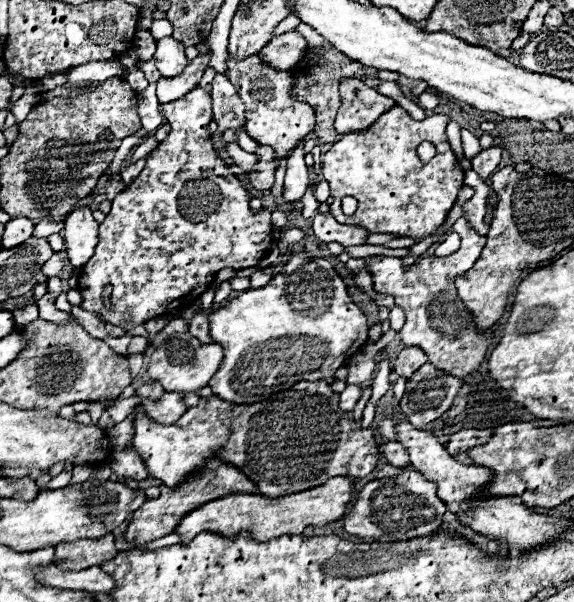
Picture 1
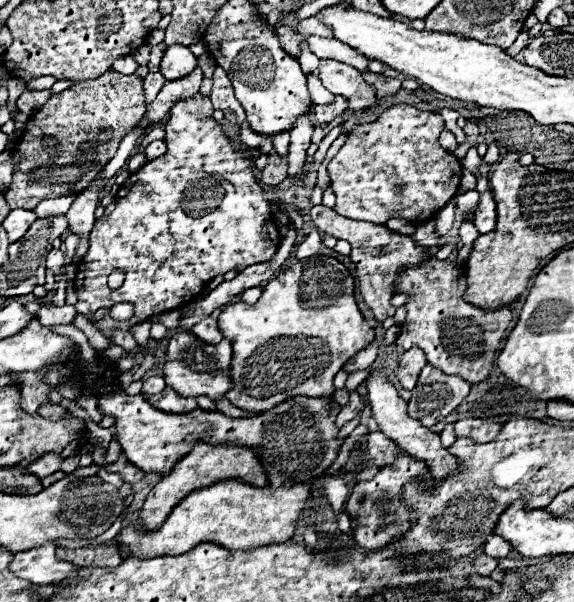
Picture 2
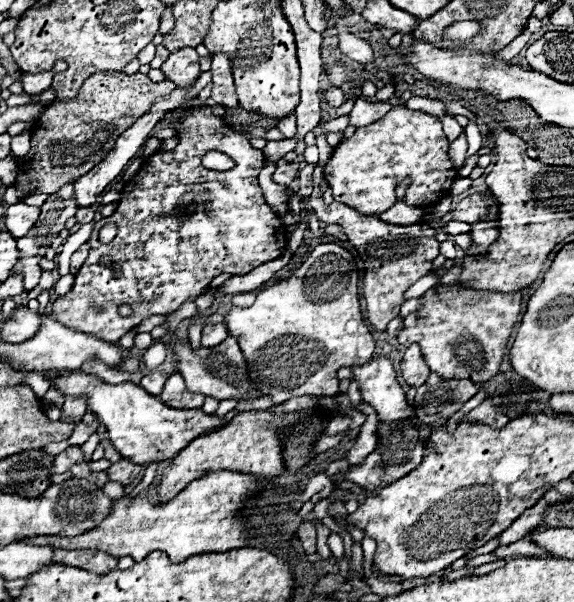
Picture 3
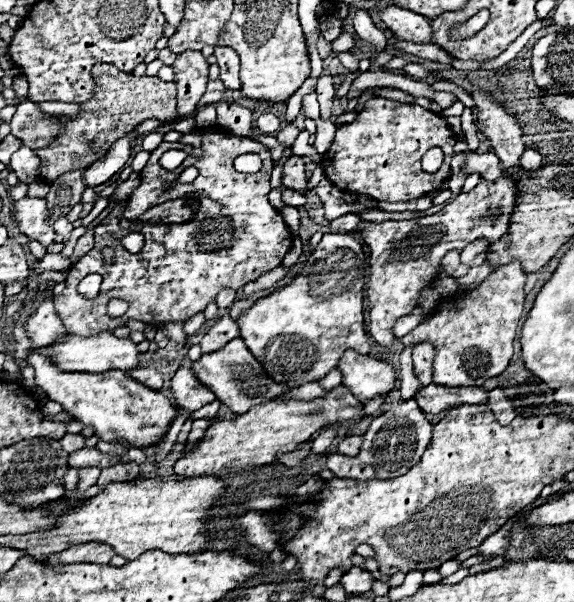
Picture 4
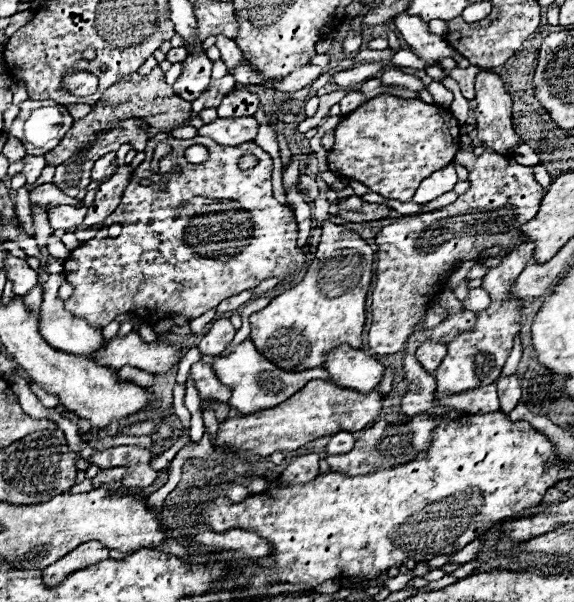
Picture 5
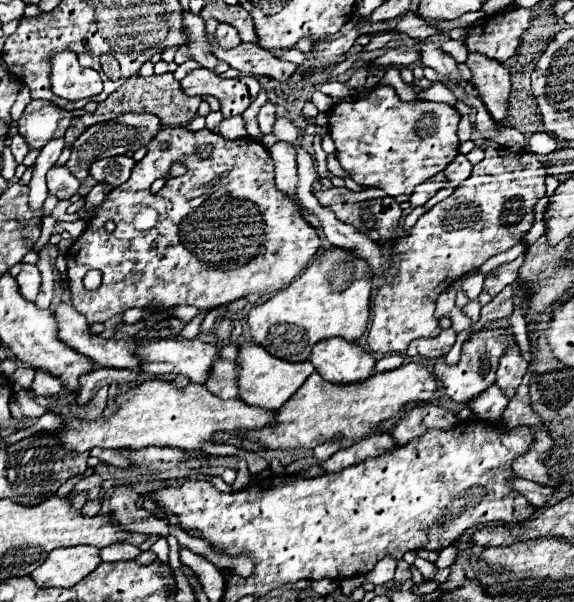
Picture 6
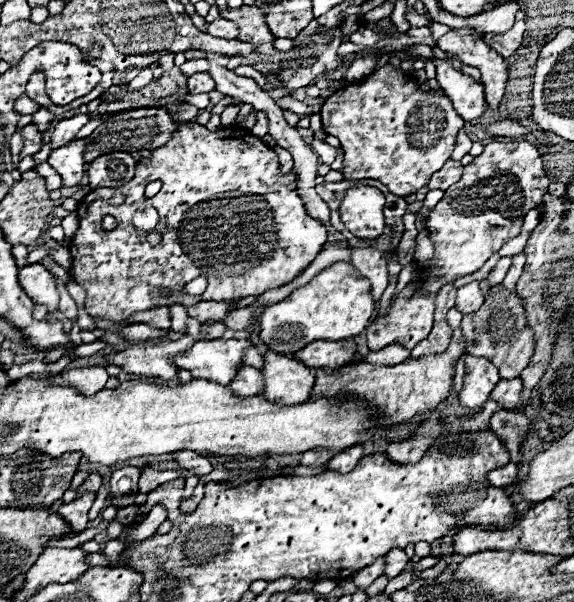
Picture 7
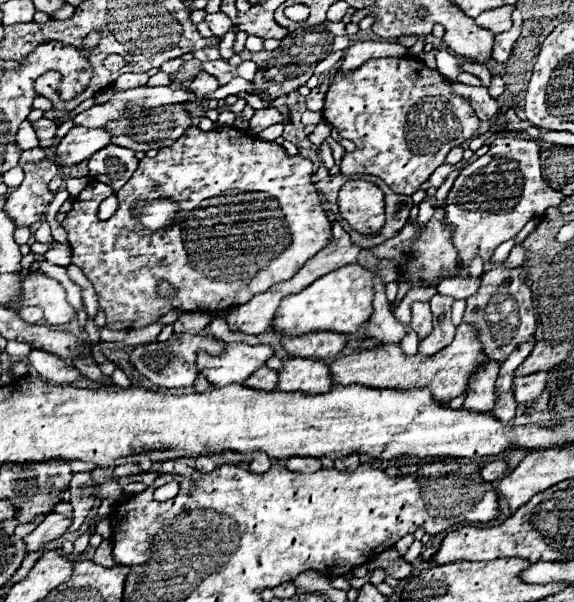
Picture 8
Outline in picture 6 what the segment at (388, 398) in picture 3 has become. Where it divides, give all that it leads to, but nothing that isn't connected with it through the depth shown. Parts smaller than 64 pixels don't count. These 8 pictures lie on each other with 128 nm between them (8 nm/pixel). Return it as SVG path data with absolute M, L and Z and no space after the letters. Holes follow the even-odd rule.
M344 338L322 340L312 348L310 362L328 382L362 382L374 374L376 360L356 342Z

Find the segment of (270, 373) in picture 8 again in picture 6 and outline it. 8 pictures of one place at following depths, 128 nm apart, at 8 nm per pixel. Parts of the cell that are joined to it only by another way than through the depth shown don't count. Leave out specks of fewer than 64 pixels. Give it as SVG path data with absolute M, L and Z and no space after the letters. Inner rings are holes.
M218 360L214 362L212 370L210 370L210 378L206 378L204 386L224 398L224 400L230 400L230 398L238 398L238 384L236 384L236 364L234 362L228 362L228 360Z

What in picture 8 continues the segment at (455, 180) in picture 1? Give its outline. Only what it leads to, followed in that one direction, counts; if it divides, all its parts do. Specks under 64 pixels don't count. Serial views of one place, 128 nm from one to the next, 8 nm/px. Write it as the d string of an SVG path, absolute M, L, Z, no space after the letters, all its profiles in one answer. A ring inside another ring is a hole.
M376 58L362 64L356 72L344 74L338 70L336 80L326 92L326 104L322 118L338 130L342 138L356 144L354 152L346 152L342 158L342 174L370 174L384 180L392 192L412 196L420 190L420 184L444 164L448 152L464 144L478 130L478 118L468 100L450 92L450 82L436 70L430 70L416 58Z

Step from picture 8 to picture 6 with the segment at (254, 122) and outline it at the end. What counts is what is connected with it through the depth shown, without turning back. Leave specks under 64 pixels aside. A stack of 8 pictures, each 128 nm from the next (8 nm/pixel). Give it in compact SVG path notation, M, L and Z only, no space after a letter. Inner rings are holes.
M266 102L260 112L258 112L258 122L260 122L260 130L262 134L272 134L274 128L274 118L276 118L276 106Z

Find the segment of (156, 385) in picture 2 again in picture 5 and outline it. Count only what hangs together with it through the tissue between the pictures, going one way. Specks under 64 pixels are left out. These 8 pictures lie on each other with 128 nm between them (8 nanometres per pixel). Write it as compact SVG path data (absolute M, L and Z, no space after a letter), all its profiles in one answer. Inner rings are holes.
M124 366L122 372L120 372L120 370L116 370L116 372L118 372L118 376L120 376L122 380L134 382L134 384L138 384L138 386L142 386L142 388L148 388L148 386L152 386L152 382L154 382L154 374L146 374L144 370L134 372L134 366ZM124 370L128 370L128 372L124 372Z

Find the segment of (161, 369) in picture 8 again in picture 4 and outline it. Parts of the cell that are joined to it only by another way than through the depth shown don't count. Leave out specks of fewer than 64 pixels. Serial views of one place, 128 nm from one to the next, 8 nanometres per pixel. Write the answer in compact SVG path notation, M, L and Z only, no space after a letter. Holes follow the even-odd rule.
M46 296L42 300L38 310L24 322L24 330L26 330L26 336L32 344L32 348L48 346L54 340L58 340L62 336L68 336L64 324L60 322L60 318L54 312L52 296Z

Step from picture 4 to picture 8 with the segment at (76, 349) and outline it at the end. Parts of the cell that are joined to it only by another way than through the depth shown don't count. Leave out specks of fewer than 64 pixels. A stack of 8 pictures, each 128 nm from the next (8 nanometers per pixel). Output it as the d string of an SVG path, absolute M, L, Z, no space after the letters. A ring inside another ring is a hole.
M228 342L222 354L212 356L206 350L198 350L196 366L198 372L216 388L228 384L242 384L246 378L256 372L266 360L274 356L272 348L266 344L246 344L246 342Z

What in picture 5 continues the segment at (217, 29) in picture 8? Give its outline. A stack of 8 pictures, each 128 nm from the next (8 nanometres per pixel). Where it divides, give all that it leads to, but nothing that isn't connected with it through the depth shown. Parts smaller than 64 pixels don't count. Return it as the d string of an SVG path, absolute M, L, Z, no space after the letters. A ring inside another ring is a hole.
M218 36L216 46L218 46L218 50L220 50L222 62L224 62L226 68L228 68L228 74L234 74L234 66L238 66L238 62L242 62L242 52L240 52L240 48L234 44L234 40L224 38L224 36Z

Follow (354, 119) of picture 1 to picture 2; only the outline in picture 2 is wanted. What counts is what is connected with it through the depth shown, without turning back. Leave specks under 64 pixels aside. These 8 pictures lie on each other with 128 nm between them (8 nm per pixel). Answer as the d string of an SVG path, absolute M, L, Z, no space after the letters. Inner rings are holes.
M320 60L320 66L318 66L318 78L322 80L322 84L332 92L332 94L338 94L338 96L344 96L348 100L348 108L346 112L342 114L342 122L340 126L352 116L352 114L358 114L362 110L372 110L378 104L378 98L376 98L376 88L372 84L368 84L364 80L364 76L344 64L344 62L336 62L336 60Z

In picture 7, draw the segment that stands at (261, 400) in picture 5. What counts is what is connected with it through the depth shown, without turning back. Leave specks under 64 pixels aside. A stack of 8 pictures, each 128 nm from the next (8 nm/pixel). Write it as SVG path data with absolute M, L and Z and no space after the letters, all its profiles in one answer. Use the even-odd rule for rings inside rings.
M268 350L264 352L262 374L264 374L264 392L260 396L264 396L274 404L290 406L306 402L310 398L316 370L304 366L294 358Z

